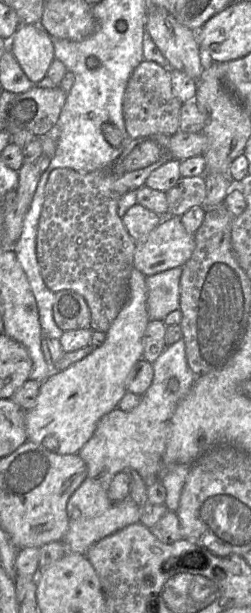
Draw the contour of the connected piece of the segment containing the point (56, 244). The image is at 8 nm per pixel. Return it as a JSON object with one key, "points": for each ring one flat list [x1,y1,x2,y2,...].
{"points":[[162,133,136,138,105,168,89,173,56,168,49,174,36,238,36,255,41,276,52,292,72,290,85,299,90,309,90,329,93,331,106,333,129,297,129,278,134,268,136,242,118,216,118,201,128,191,144,186,152,171,174,159,170,139,171,135]]}

